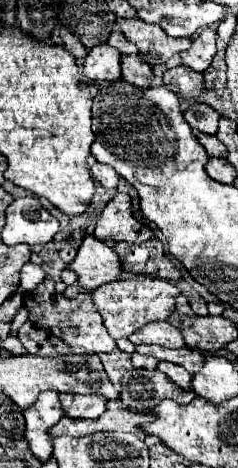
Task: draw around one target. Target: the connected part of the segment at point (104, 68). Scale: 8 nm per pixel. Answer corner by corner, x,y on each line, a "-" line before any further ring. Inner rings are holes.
108,44
94,46
84,60
84,76
88,80
110,86
120,80
120,52

